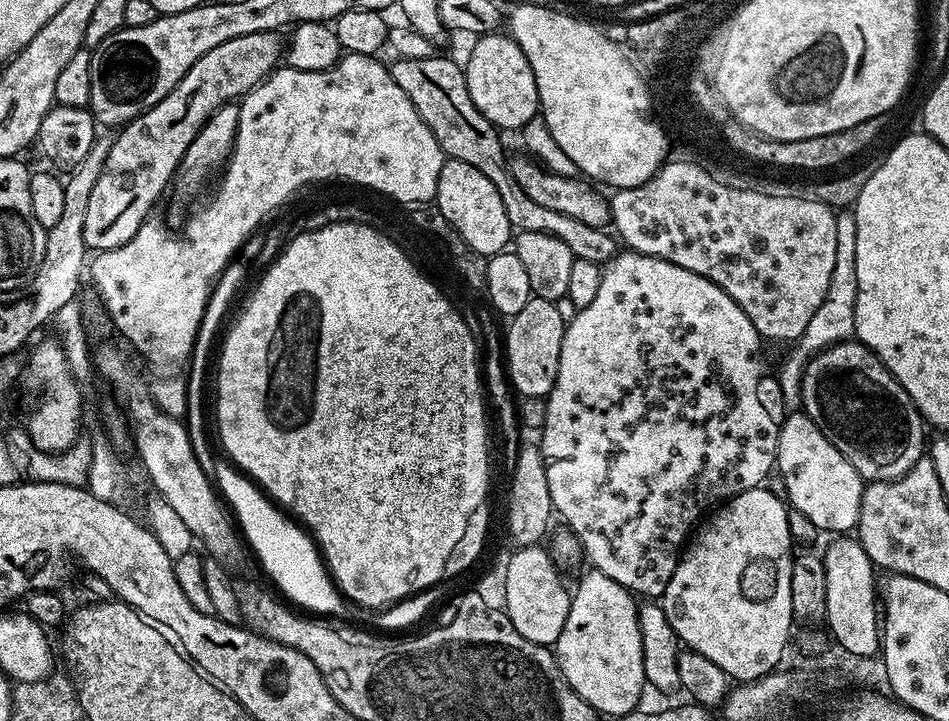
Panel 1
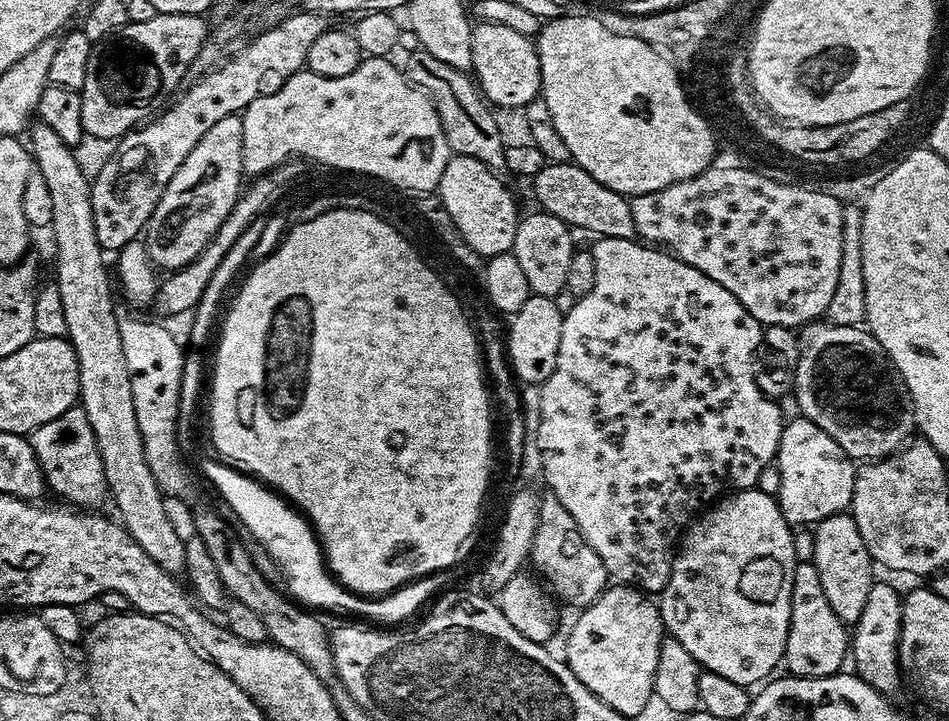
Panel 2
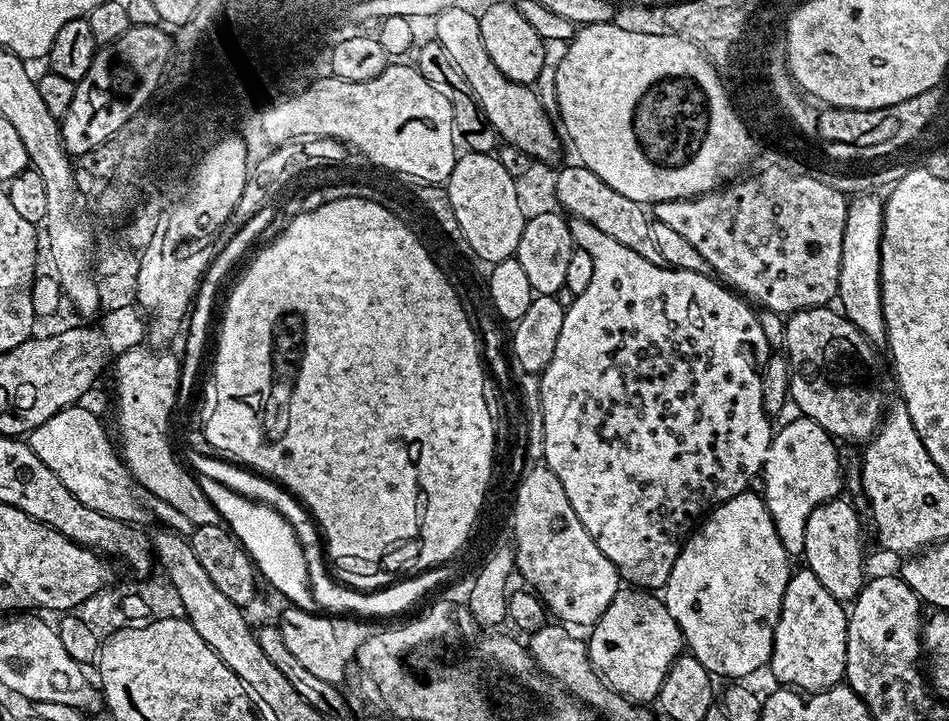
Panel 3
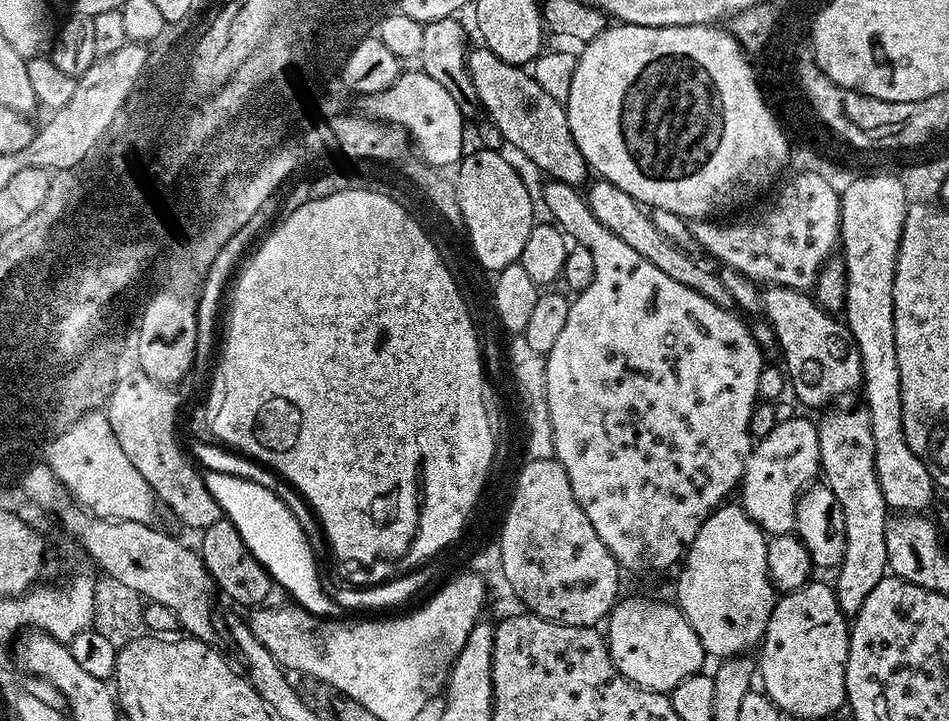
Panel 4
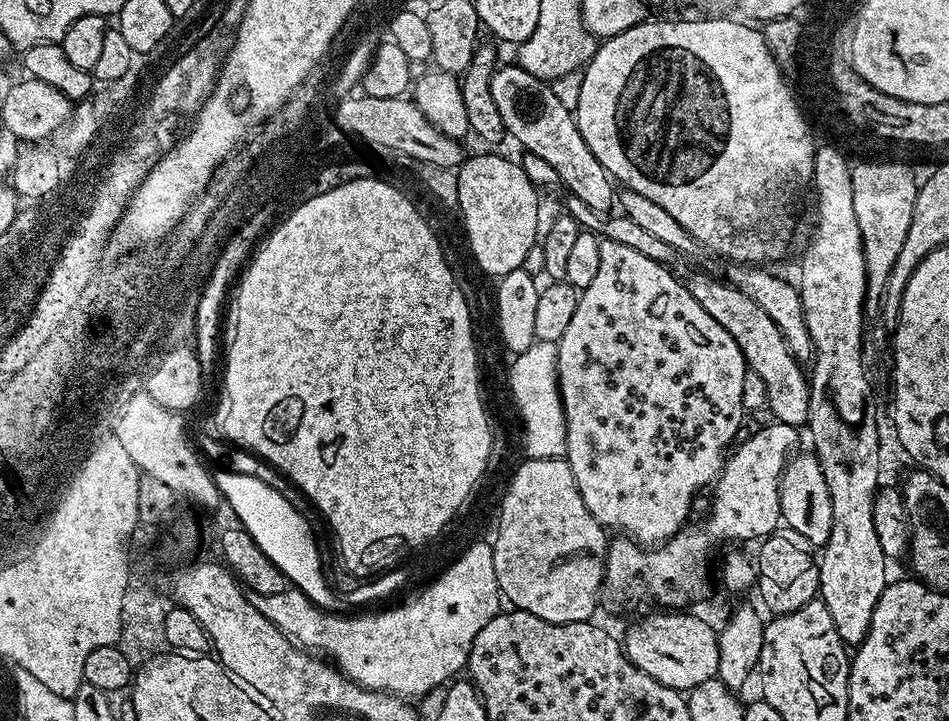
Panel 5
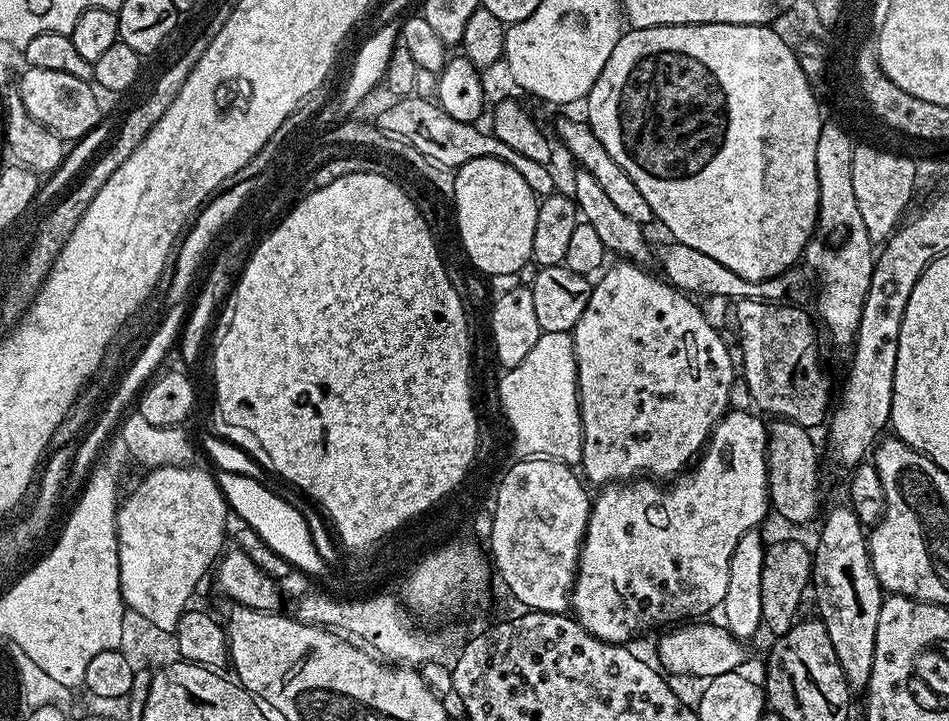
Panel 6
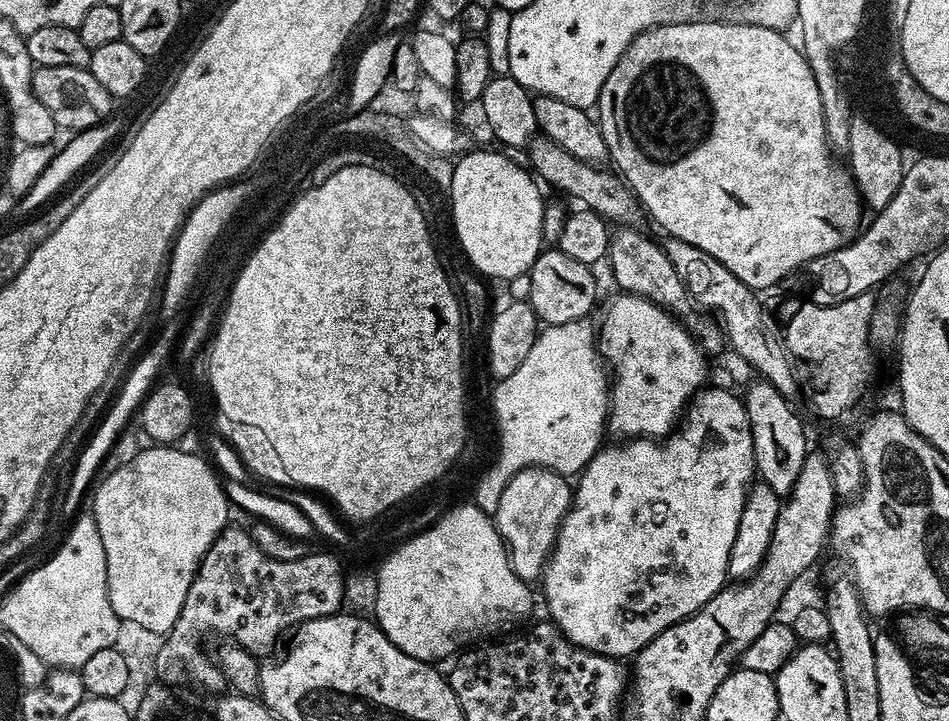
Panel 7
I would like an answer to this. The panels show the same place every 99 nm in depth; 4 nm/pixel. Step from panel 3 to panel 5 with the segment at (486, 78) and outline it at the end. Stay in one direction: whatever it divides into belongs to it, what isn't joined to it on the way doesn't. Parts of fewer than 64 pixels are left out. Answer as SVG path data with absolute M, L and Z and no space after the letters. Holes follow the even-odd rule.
M511 66L512 68L497 67L489 83L490 94L493 95L494 103L498 106L498 111L502 114L502 122L505 123L505 130L522 142L525 153L542 158L542 162L549 164L558 174L560 184L568 187L567 191L573 196L582 198L592 211L611 213L614 208L614 201L617 199L617 189L608 175L608 171L601 166L598 158L586 146L582 134L576 125L574 112L561 105L561 101L554 94L551 83L546 80L539 80L534 74L530 74L525 68Z

